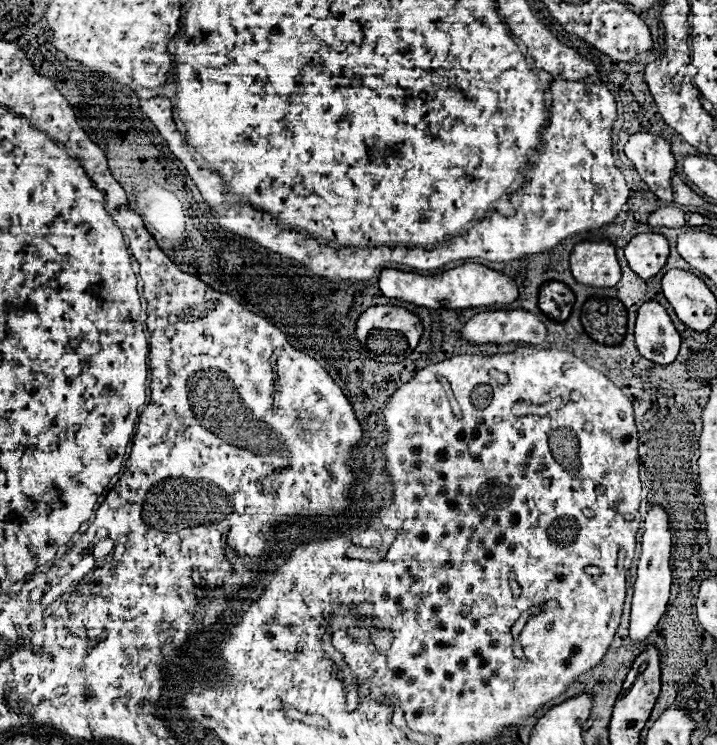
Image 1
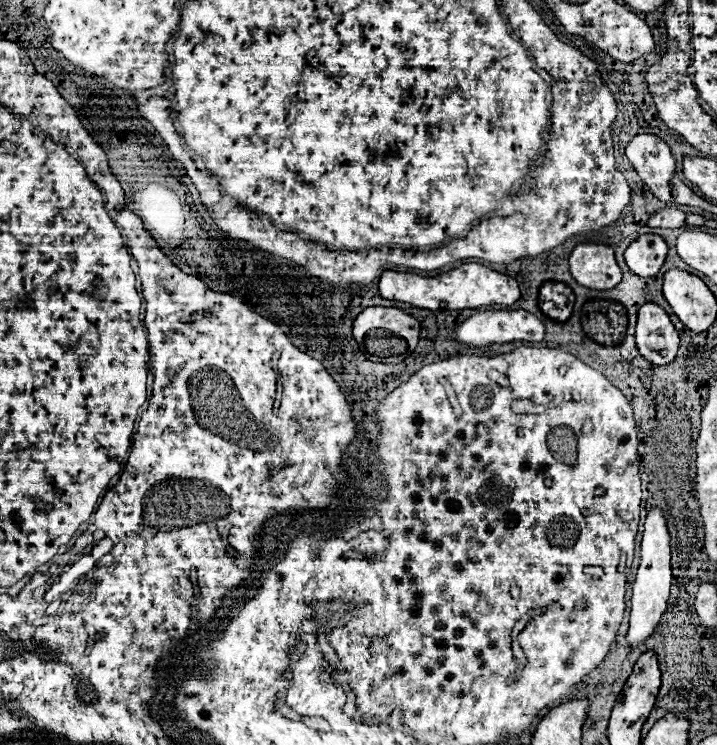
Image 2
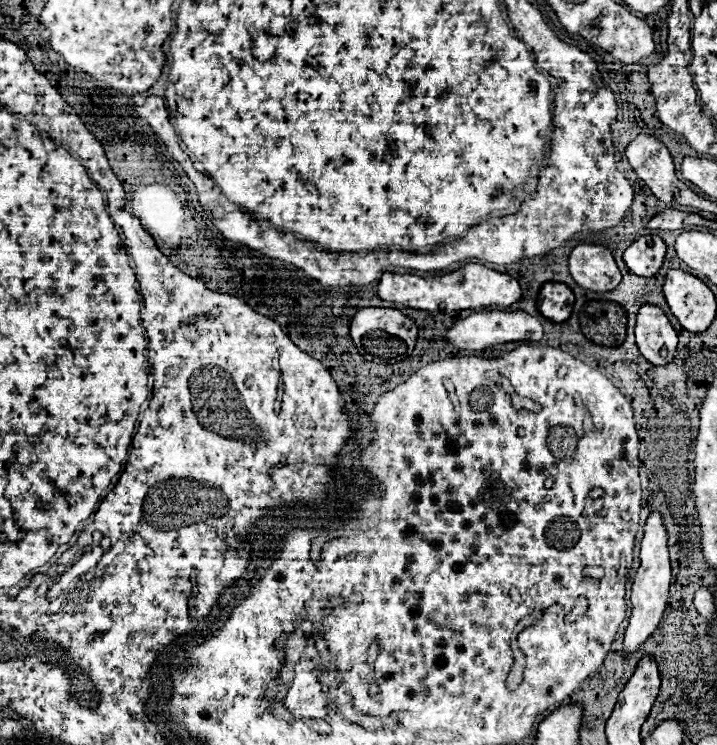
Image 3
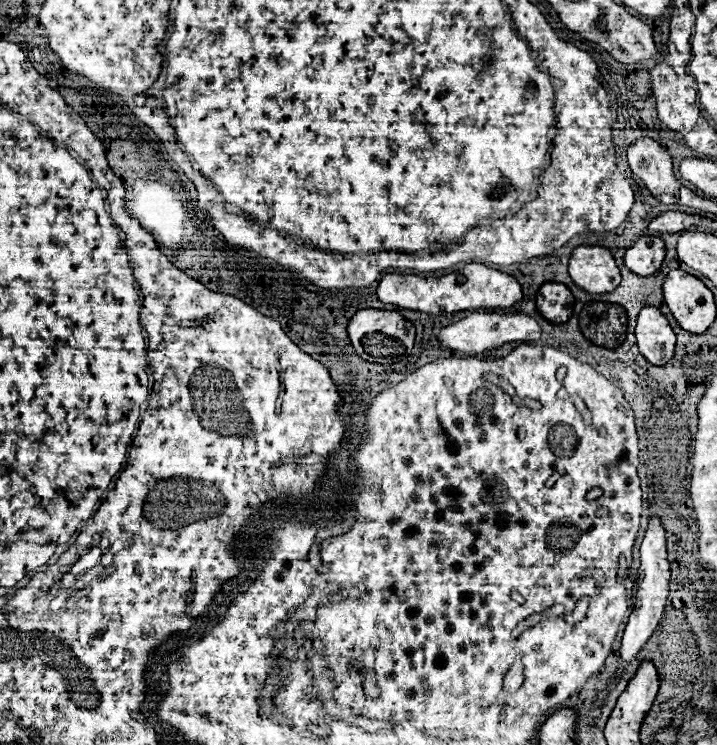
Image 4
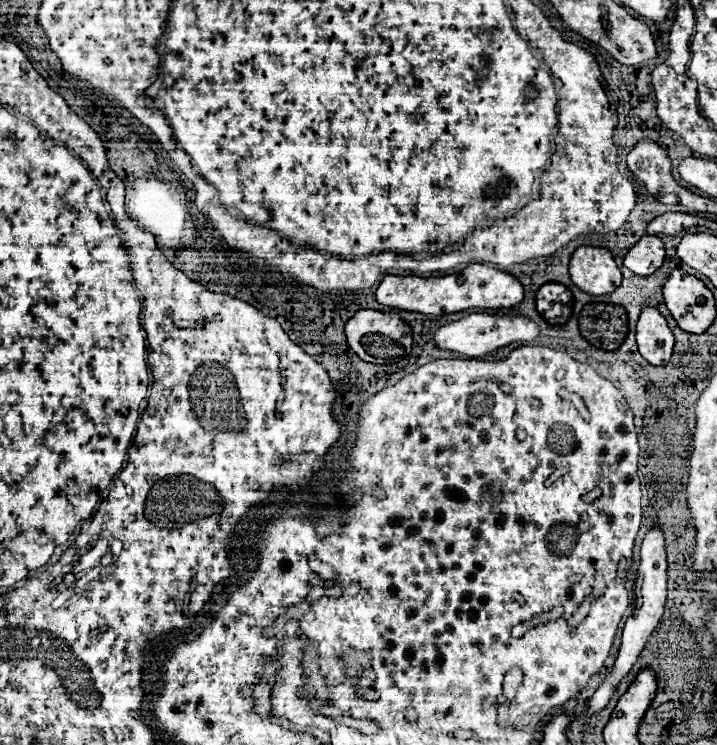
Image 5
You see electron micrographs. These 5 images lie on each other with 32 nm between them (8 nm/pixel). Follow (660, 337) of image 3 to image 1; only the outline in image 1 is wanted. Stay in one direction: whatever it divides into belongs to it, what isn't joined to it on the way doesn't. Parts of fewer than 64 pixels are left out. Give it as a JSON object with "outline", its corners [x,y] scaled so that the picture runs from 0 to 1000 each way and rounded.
{"outline":[[[898,405],[887,427],[887,464],[912,489],[937,489],[948,467],[948,448],[918,405]]]}

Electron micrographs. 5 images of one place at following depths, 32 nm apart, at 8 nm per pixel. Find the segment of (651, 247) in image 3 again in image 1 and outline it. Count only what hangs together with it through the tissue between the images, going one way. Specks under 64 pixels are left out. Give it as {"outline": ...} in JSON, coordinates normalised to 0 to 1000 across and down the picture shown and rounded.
{"outline":[[[890,314],[870,336],[879,362],[893,373],[915,370],[929,354],[932,338],[932,325],[921,314]]]}

